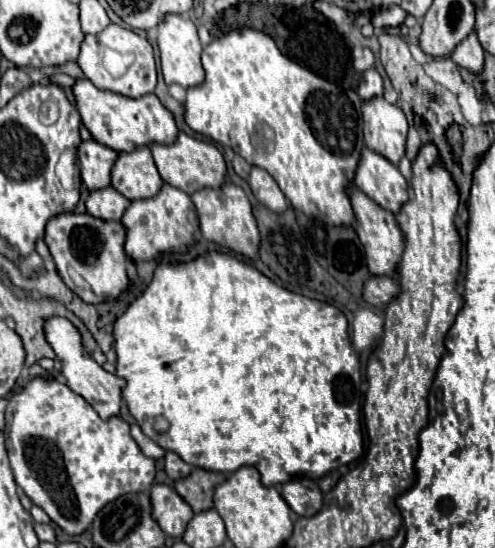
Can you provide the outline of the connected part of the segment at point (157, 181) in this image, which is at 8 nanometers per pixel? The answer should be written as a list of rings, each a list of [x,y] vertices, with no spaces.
[[[149,147],[119,153],[111,169],[111,187],[127,199],[153,197],[163,185]]]

